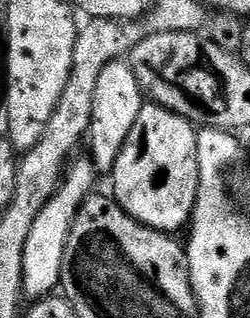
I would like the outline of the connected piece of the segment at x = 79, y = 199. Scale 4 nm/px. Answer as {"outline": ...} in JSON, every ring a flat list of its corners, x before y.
{"outline":[[90,159,77,161,75,160,67,168,62,184,58,186,50,202,40,211,40,215,36,215,36,220,32,223,32,231,28,231,28,243,24,243,24,271,22,272,22,292,27,298,41,299,53,294,59,288,64,276,62,260,74,217,87,197,95,192,94,162]]}

